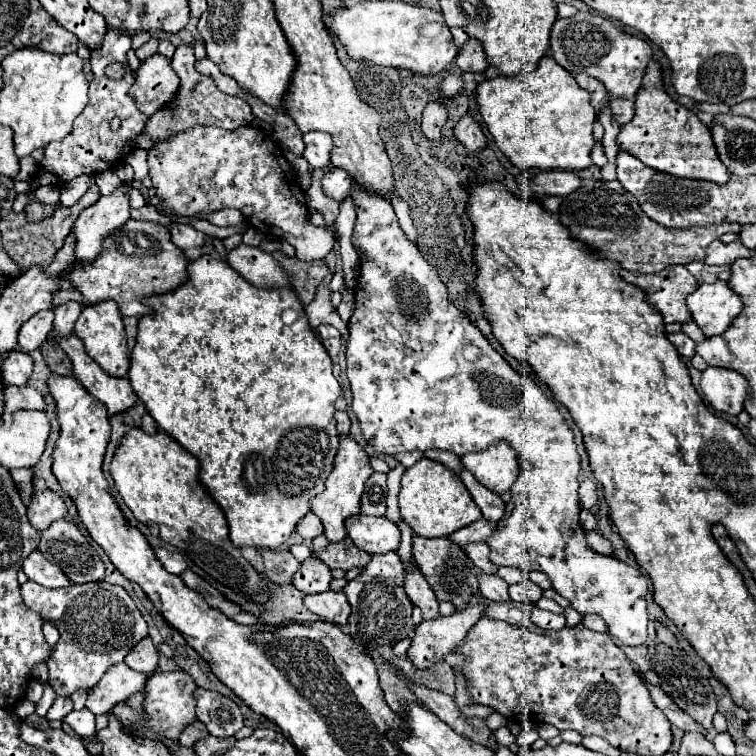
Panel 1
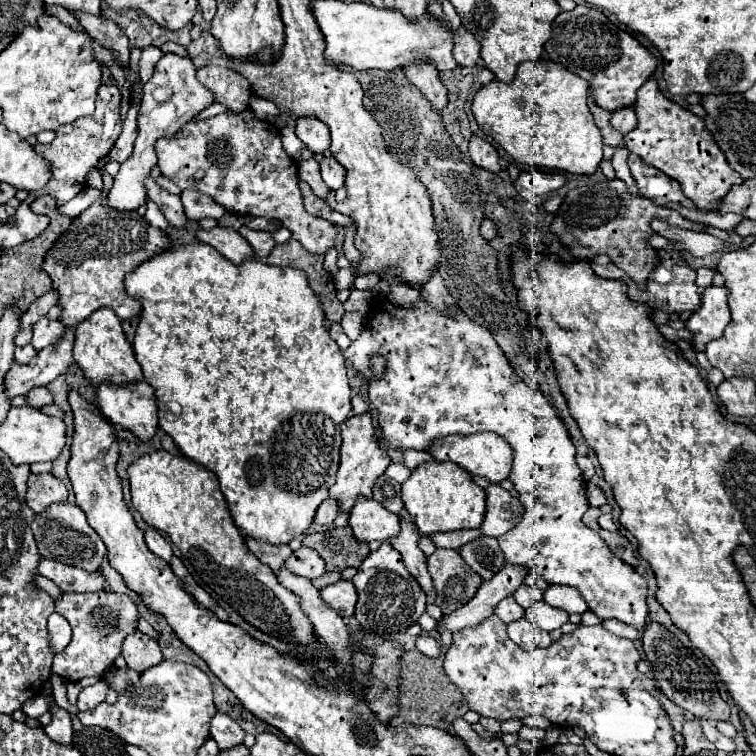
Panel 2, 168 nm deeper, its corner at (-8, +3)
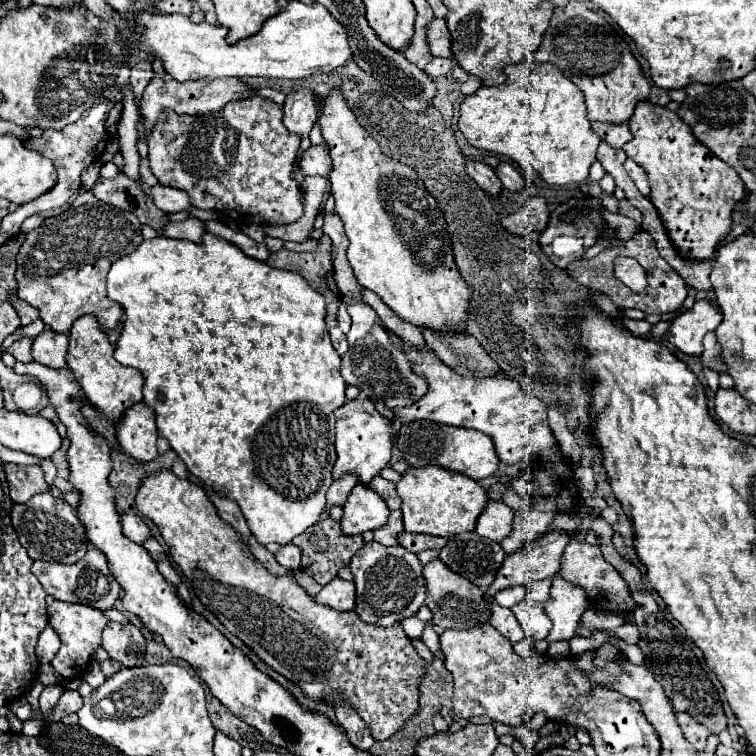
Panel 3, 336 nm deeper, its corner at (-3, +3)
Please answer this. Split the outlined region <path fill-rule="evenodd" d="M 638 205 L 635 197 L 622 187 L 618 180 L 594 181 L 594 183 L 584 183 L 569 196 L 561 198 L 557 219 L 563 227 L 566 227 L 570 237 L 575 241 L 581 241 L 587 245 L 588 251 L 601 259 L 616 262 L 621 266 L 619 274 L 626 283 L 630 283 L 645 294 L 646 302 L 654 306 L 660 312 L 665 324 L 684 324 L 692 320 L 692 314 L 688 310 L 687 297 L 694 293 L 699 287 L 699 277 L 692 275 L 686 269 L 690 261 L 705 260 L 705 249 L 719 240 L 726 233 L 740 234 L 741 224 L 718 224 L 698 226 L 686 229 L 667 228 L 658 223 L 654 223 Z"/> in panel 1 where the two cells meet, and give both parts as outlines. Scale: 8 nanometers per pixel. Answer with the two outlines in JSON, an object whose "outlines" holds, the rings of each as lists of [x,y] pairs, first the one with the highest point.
{"outlines":[[[[597,180],[594,183],[581,184],[581,187],[569,196],[561,198],[557,219],[563,227],[566,227],[572,239],[587,245],[589,252],[593,252],[601,259],[616,262],[627,271],[643,274],[661,273],[670,265],[686,266],[690,261],[702,262],[705,260],[705,249],[710,243],[719,240],[726,233],[740,234],[741,232],[741,224],[715,224],[686,229],[667,228],[654,223],[640,207],[635,197],[628,193],[618,180]]],[[[670,265],[661,273],[643,274],[620,268],[619,274],[645,294],[646,302],[660,312],[665,324],[684,324],[692,320],[687,297],[699,287],[699,277],[683,265]]]]}

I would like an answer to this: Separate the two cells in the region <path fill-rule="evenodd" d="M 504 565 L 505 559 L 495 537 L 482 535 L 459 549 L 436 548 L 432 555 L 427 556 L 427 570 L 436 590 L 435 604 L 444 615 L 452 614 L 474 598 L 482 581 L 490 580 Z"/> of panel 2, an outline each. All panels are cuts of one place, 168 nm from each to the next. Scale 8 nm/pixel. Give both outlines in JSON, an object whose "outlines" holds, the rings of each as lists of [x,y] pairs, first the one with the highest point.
{"outlines":[[[[482,535],[481,538],[468,541],[459,547],[458,552],[483,581],[490,580],[505,565],[502,550],[495,537]]],[[[436,548],[427,556],[427,570],[436,590],[433,600],[444,615],[452,614],[474,598],[483,581],[466,564],[458,549]]]]}

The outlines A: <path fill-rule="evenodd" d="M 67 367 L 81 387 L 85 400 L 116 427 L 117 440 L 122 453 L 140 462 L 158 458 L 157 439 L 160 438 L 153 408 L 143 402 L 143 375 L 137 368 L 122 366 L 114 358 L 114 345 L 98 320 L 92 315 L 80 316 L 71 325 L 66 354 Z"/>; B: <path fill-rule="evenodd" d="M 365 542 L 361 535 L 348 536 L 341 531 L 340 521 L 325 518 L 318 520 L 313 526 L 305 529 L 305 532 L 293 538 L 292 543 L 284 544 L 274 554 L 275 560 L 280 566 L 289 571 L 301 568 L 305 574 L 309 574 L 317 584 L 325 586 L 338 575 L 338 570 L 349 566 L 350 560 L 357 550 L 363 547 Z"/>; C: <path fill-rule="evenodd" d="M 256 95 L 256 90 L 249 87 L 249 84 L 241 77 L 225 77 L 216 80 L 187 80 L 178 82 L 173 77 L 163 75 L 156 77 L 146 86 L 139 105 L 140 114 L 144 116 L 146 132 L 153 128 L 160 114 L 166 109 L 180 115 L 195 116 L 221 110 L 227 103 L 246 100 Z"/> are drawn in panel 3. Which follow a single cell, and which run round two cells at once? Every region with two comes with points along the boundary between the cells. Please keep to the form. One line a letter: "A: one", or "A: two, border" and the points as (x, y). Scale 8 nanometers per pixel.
A: two, border (142, 401), (131, 405), (122, 414), (120, 421), (115, 426)
B: two, border (291, 543), (300, 550), (301, 567)
C: one

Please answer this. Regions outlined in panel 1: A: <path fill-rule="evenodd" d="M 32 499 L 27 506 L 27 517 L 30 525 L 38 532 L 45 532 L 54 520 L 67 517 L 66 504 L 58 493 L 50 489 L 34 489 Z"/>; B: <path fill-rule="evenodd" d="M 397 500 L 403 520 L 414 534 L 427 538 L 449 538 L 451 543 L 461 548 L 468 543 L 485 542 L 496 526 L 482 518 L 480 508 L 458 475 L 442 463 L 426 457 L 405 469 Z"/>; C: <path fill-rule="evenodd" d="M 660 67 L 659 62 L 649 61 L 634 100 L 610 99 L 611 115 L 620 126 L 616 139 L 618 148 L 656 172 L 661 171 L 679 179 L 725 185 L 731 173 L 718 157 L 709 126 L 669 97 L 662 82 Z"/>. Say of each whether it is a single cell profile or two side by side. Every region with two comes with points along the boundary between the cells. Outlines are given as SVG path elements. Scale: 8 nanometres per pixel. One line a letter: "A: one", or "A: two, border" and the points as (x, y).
A: one
B: two, border (481, 518), (454, 531), (449, 537)
C: two, border (634, 100), (633, 116), (620, 126)

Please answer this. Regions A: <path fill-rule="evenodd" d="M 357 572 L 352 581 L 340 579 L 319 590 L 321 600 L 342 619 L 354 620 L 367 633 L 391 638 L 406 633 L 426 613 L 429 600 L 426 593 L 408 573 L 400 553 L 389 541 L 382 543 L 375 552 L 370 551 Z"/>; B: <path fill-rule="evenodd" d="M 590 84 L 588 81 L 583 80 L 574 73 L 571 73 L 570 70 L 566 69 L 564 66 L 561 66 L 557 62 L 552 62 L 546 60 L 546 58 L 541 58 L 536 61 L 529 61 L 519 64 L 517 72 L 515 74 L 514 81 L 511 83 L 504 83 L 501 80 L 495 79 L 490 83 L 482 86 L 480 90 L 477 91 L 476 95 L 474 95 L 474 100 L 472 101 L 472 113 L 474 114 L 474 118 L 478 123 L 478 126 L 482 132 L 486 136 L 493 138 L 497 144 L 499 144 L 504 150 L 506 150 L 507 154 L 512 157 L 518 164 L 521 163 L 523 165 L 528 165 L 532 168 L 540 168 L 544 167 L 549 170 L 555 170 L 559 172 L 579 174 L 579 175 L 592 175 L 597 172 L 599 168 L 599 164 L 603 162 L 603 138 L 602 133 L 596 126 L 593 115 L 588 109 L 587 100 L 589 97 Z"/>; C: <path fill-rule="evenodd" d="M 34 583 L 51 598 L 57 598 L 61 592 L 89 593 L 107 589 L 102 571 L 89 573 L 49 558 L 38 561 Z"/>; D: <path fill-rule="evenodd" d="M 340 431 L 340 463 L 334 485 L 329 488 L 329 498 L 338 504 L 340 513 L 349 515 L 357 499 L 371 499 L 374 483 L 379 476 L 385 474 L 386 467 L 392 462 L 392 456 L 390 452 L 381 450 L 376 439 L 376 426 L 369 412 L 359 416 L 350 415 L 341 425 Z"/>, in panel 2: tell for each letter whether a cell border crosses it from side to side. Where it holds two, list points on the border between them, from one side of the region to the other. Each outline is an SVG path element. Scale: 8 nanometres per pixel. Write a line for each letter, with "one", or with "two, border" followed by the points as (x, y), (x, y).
A: two, border (351, 581), (356, 592), (356, 603), (352, 619)
B: one
C: two, border (37, 574), (47, 577), (61, 591)
D: one

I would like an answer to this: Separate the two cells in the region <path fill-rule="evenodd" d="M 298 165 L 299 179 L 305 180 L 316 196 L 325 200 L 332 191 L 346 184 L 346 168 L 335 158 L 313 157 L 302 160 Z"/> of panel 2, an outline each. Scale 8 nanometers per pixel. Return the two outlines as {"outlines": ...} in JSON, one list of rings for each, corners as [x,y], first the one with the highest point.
{"outlines":[[[[320,156],[320,174],[323,182],[335,192],[346,184],[346,168],[337,162],[335,158],[325,158]]],[[[313,157],[302,160],[298,165],[299,179],[305,180],[316,196],[325,200],[331,189],[323,182],[320,174],[319,158]]]]}

